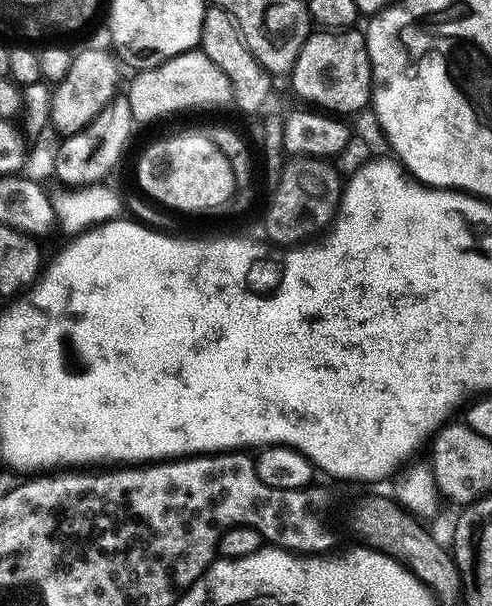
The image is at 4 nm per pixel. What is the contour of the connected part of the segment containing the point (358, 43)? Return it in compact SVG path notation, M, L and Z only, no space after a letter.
M317 29L314 30L299 49L299 57L295 61L291 72L293 79L293 91L301 99L306 99L306 104L320 109L326 113L336 113L341 117L353 115L370 106L373 93L373 74L371 73L371 61L367 53L367 41L364 30L361 29Z

